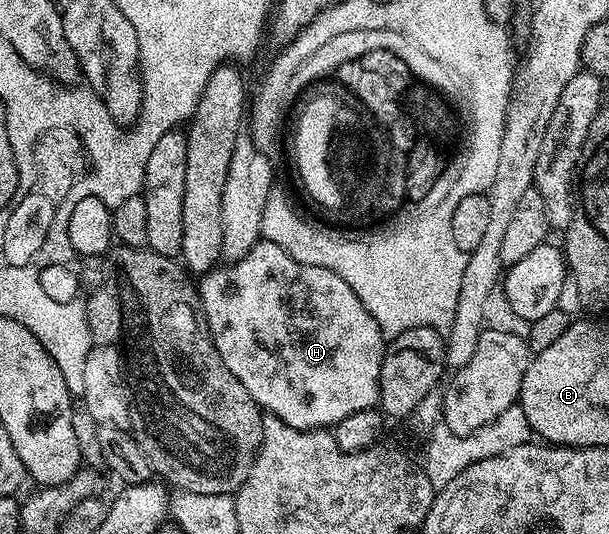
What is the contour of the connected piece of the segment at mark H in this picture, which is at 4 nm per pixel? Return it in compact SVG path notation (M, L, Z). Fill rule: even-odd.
M261 238L255 243L253 250L249 250L249 254L245 254L245 258L228 263L226 266L216 266L200 280L203 281L198 281L197 284L199 304L203 319L207 321L207 331L210 332L211 340L221 354L221 362L225 362L225 366L229 366L229 370L233 370L237 382L241 382L241 386L245 386L245 390L249 390L249 394L260 409L281 418L281 422L294 428L327 430L337 422L341 422L341 418L349 418L349 414L355 414L357 410L369 410L378 405L385 337L377 326L373 314L369 314L369 310L365 310L365 306L361 306L361 298L357 298L357 294L353 294L353 290L349 290L346 282L342 278L337 278L337 274L333 274L333 270L325 270L321 266L305 266L301 262L297 262L297 258L289 258L289 254L285 254L285 250L281 250L281 246L273 246L273 242Z

